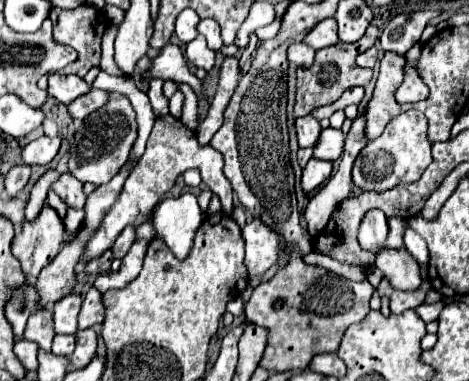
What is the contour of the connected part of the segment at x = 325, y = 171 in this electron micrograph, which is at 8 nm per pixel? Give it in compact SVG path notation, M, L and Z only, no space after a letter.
M310 159L308 165L302 169L302 189L304 193L316 191L320 185L324 185L332 175L332 163L330 161L320 161L320 159Z

